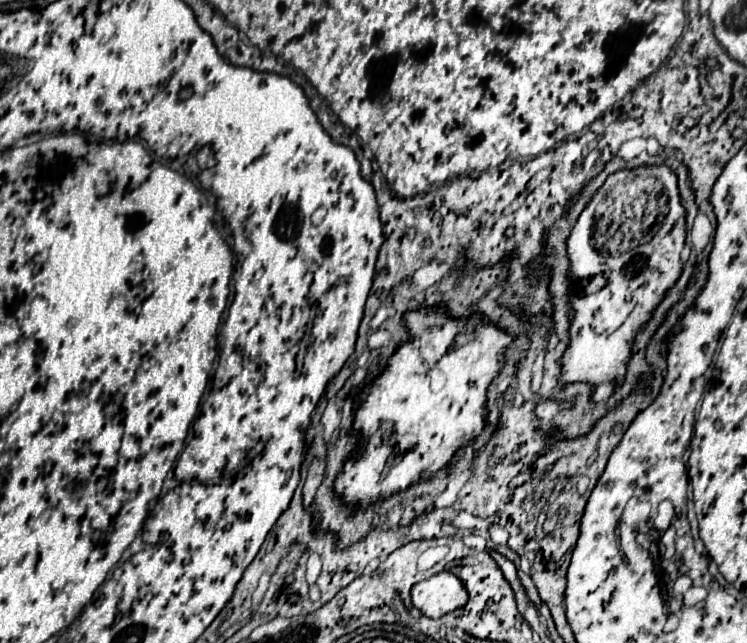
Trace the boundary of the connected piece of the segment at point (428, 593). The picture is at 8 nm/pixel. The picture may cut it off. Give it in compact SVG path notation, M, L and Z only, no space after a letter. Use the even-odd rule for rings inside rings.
M452 572L434 574L412 586L412 604L428 618L440 618L468 600L464 584Z

